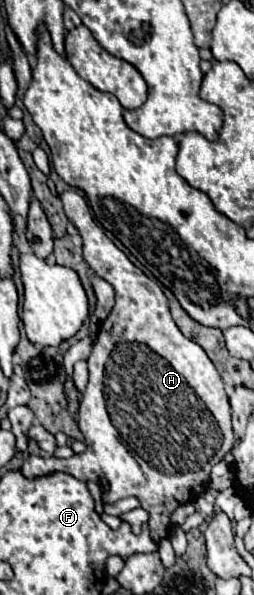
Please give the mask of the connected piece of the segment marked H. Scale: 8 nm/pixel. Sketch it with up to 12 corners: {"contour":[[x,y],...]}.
{"contour":[[60,195],[116,303],[88,357],[88,449],[30,455],[136,497],[154,543],[234,445],[224,383],[160,285]]}

